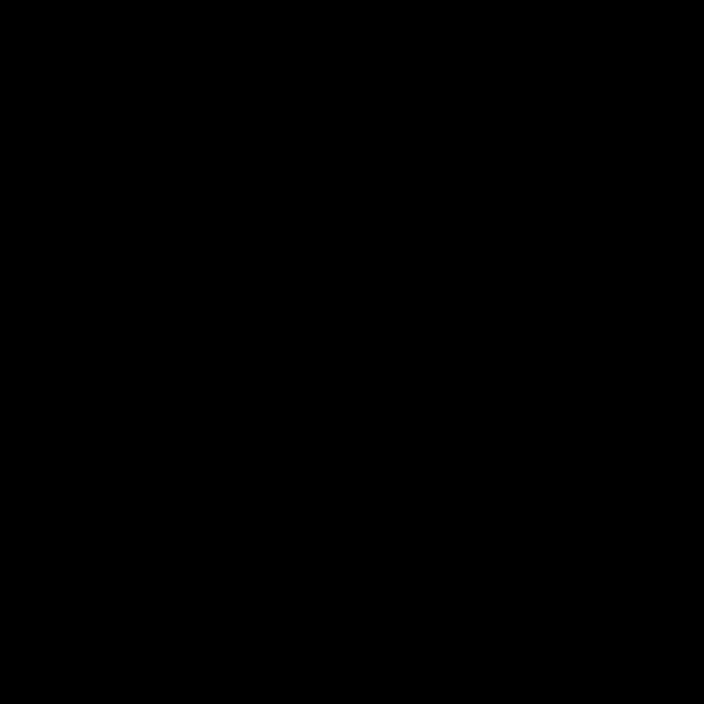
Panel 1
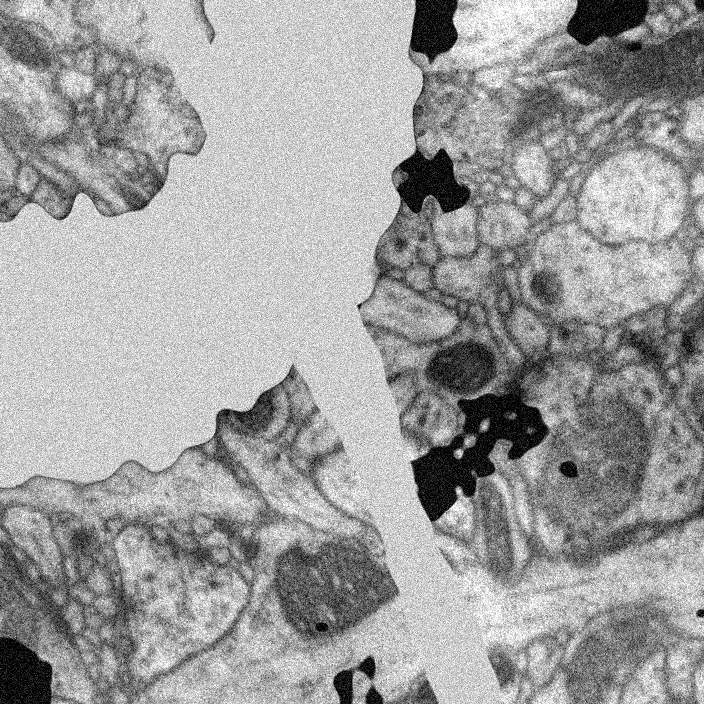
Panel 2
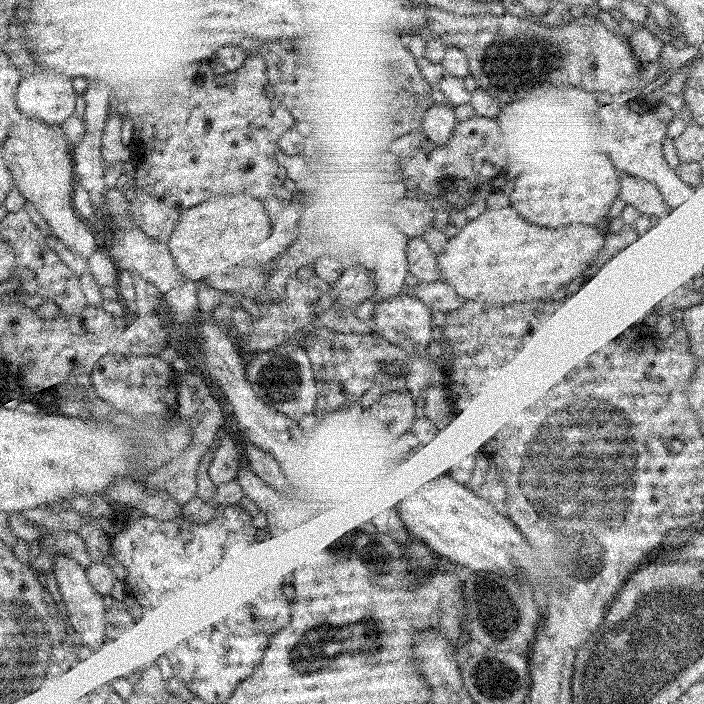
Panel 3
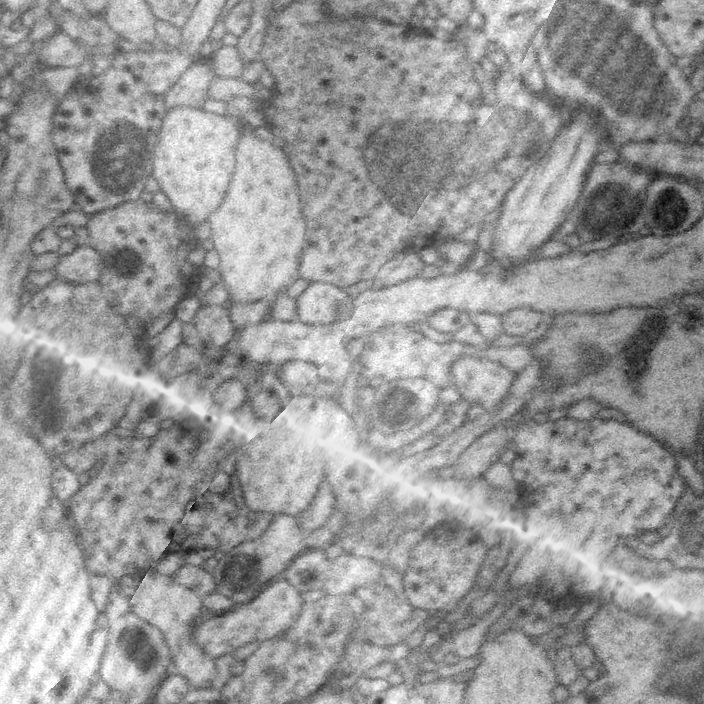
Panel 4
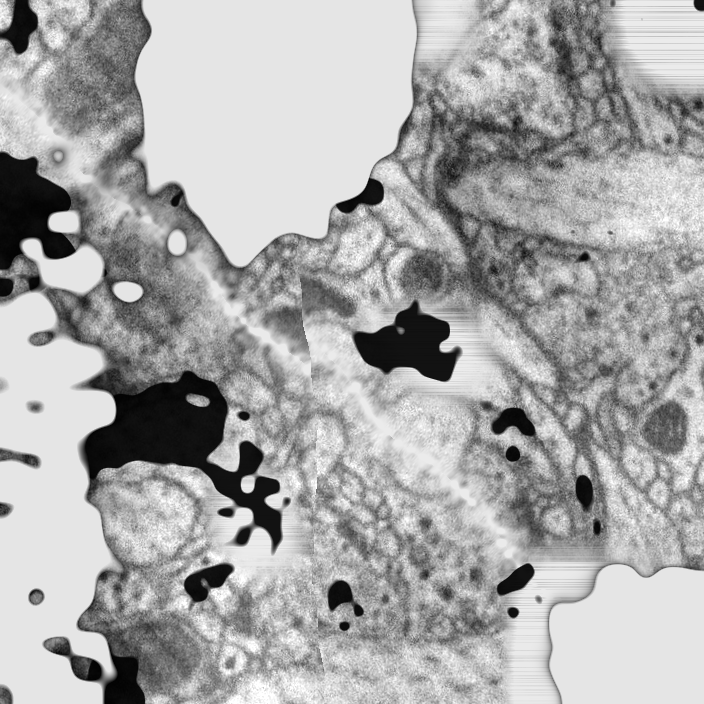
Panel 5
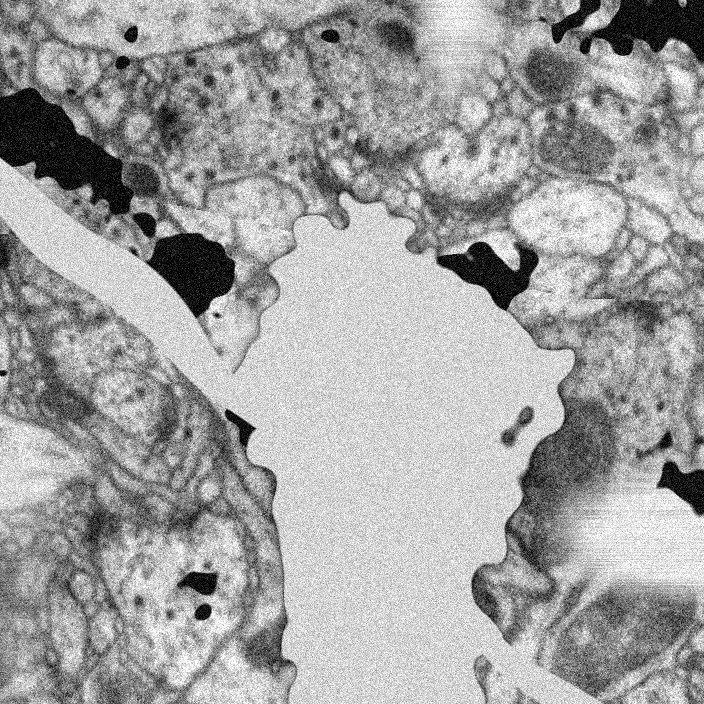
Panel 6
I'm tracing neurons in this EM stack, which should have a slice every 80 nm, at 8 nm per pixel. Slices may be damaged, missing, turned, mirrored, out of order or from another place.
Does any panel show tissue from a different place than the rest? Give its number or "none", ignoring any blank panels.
none

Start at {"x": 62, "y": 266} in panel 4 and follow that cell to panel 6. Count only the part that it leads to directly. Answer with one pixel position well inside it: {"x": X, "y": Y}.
{"x": 474, "y": 113}

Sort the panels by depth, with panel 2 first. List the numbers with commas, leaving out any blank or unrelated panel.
2, 5, 3, 6, 4

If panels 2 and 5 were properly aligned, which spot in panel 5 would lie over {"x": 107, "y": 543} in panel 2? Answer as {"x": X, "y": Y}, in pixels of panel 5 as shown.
{"x": 578, "y": 122}

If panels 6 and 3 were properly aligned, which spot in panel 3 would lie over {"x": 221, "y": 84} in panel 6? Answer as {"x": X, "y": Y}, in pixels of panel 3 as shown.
{"x": 182, "y": 106}

